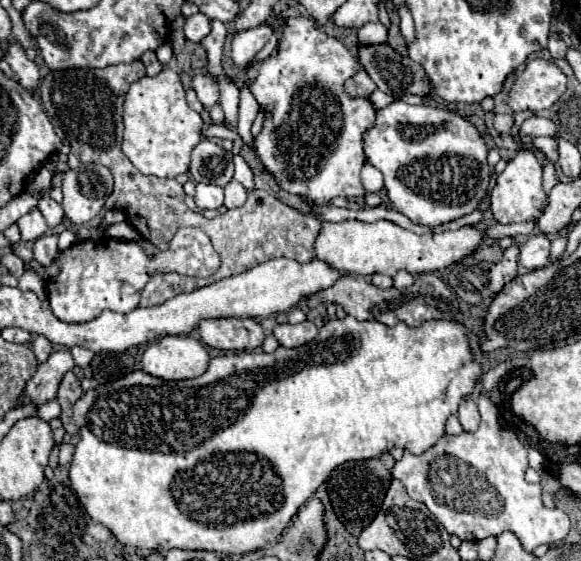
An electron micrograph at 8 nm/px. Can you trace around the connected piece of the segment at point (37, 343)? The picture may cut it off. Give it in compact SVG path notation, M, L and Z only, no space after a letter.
M36 335L32 339L32 351L34 351L34 355L36 355L38 361L46 361L48 355L52 353L52 343L44 335Z

